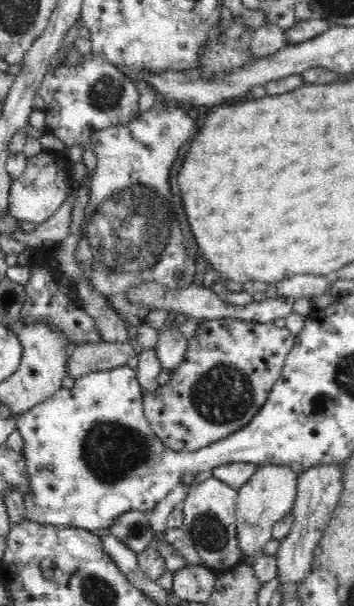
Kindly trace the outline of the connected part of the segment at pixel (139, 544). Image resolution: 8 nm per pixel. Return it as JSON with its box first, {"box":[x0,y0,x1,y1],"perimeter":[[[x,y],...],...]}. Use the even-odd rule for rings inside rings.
{"box":[108,511,153,553],"perimeter":[[[125,511],[117,516],[115,523],[108,529],[135,553],[145,551],[151,547],[153,539],[149,520],[145,515],[144,511]]]}

